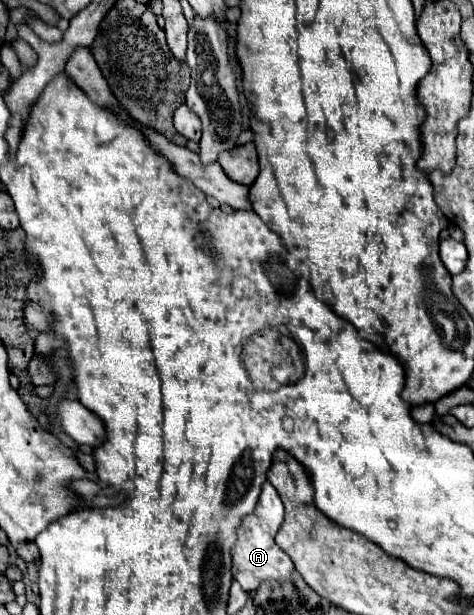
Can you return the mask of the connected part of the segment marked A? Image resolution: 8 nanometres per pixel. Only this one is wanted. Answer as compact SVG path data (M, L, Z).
M265 481L259 503L257 503L255 511L249 517L245 517L243 529L239 529L239 533L237 533L239 539L237 539L235 547L231 549L233 569L235 569L233 577L241 583L241 587L245 591L257 591L261 581L265 581L265 579L275 579L275 581L283 583L293 577L295 565L289 561L287 553L275 543L275 535L277 535L281 523L283 523L283 501L281 501L279 493L275 491L275 487L269 481Z

